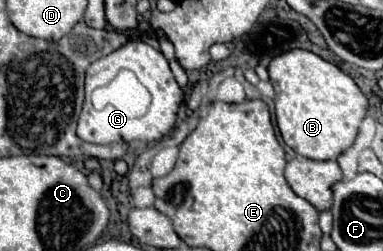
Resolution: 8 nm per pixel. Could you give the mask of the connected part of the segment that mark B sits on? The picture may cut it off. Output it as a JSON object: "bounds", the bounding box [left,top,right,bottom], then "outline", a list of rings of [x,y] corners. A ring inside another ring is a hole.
{"bounds":[269,49,367,161],"outline":[[[291,49],[269,63],[269,79],[275,87],[275,117],[283,141],[299,155],[315,161],[337,159],[357,137],[367,113],[367,97],[355,81],[337,65],[305,49]]]}

